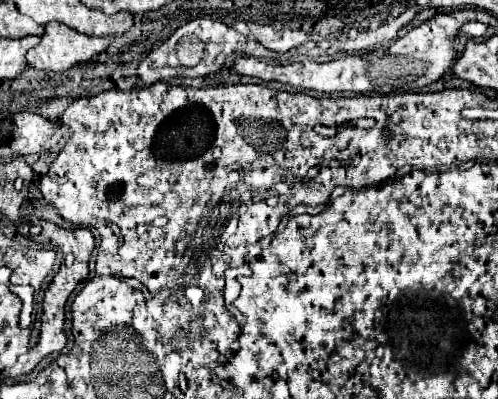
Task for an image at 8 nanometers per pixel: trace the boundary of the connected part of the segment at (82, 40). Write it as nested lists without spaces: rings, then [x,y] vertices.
[[[50,22],[46,24],[46,32],[38,46],[26,52],[26,60],[30,68],[44,72],[64,72],[80,62],[88,62],[108,48],[112,42],[110,36],[90,38],[80,34],[66,24]]]

